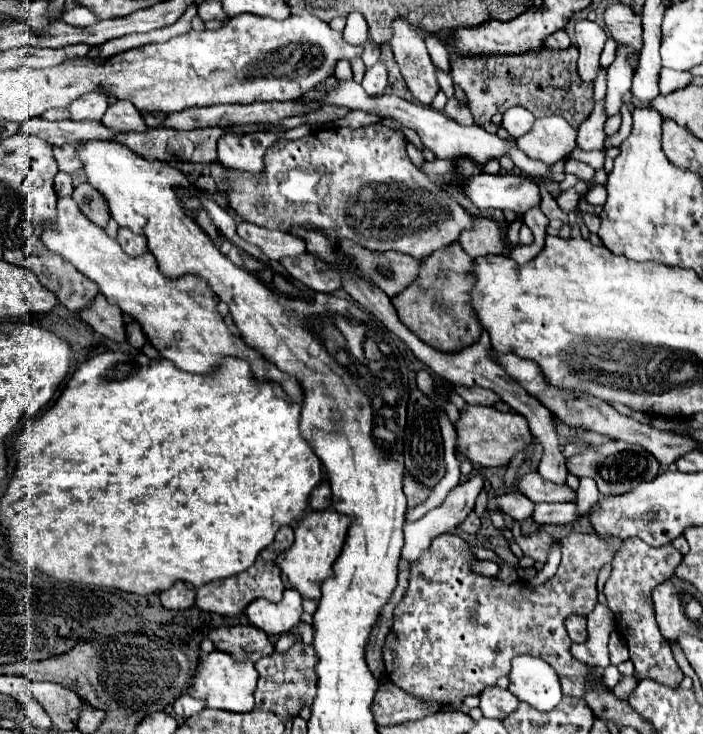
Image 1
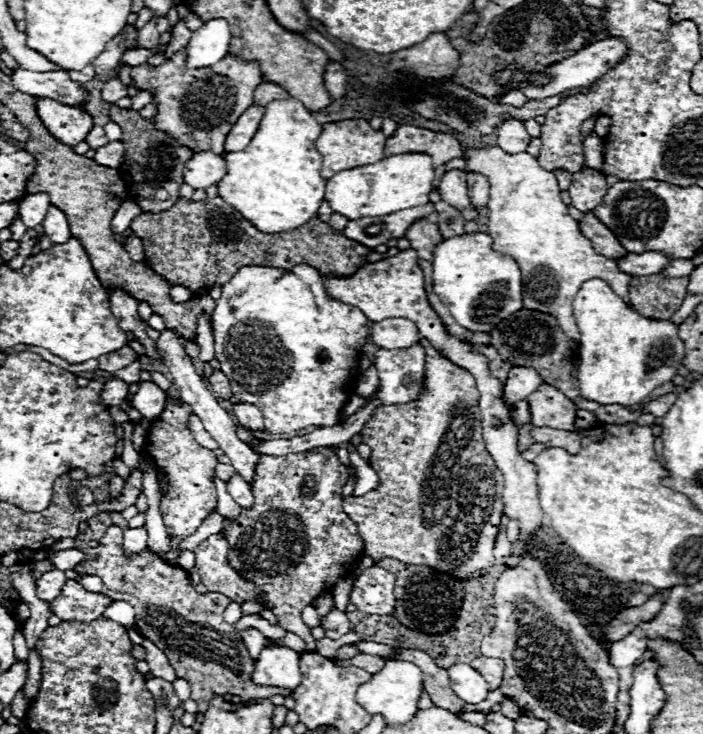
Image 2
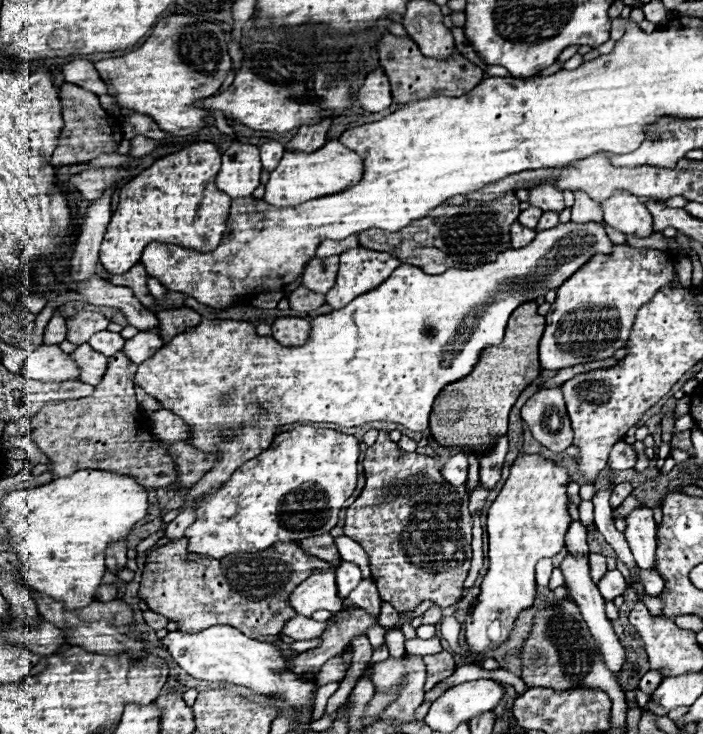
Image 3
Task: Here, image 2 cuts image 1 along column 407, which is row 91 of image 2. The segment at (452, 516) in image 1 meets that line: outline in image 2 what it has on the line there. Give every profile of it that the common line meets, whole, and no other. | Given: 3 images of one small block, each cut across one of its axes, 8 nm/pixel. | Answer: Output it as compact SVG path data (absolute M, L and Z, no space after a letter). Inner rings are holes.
M604 38L600 42L594 42L592 46L584 48L582 52L576 52L574 56L566 58L566 60L560 60L556 64L550 64L546 70L554 76L554 82L548 84L546 88L532 88L532 86L524 86L522 92L526 94L526 98L530 100L540 100L540 98L550 98L550 96L556 96L560 94L562 90L570 90L570 88L576 88L576 86L586 86L594 80L598 80L600 76L604 76L608 70L616 68L616 64L620 64L624 60L624 56L628 54L628 46L622 38Z

